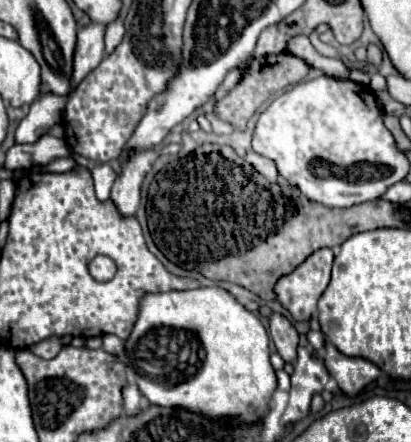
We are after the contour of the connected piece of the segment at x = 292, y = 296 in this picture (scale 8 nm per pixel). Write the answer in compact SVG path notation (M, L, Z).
M320 248L312 252L294 272L278 278L274 286L276 300L296 322L308 322L316 312L316 302L330 282L332 260L332 250Z

